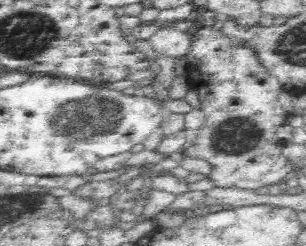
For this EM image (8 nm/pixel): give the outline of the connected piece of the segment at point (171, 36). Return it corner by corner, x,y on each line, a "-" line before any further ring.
173,27
160,28
148,42
153,46
153,52
163,52
175,58
181,58
191,52
193,48
192,30
177,30

